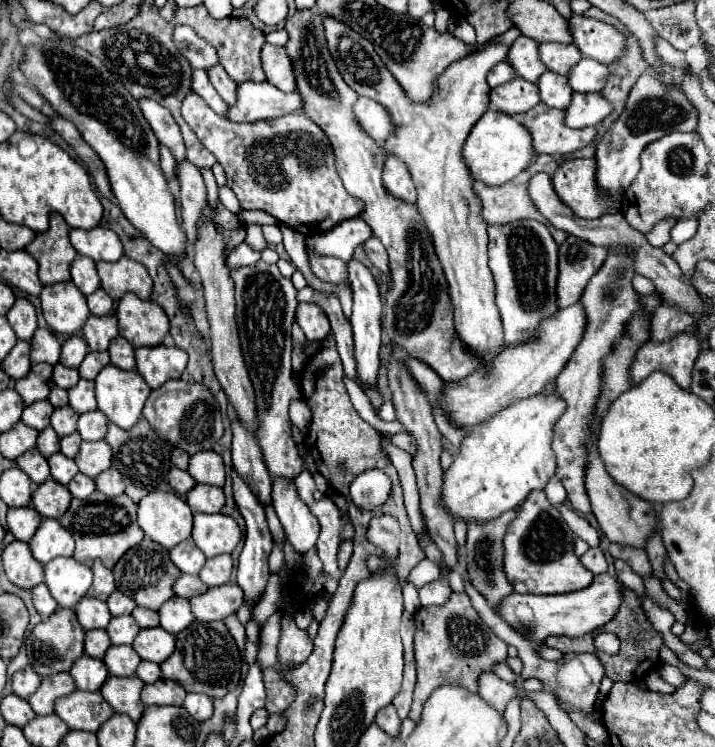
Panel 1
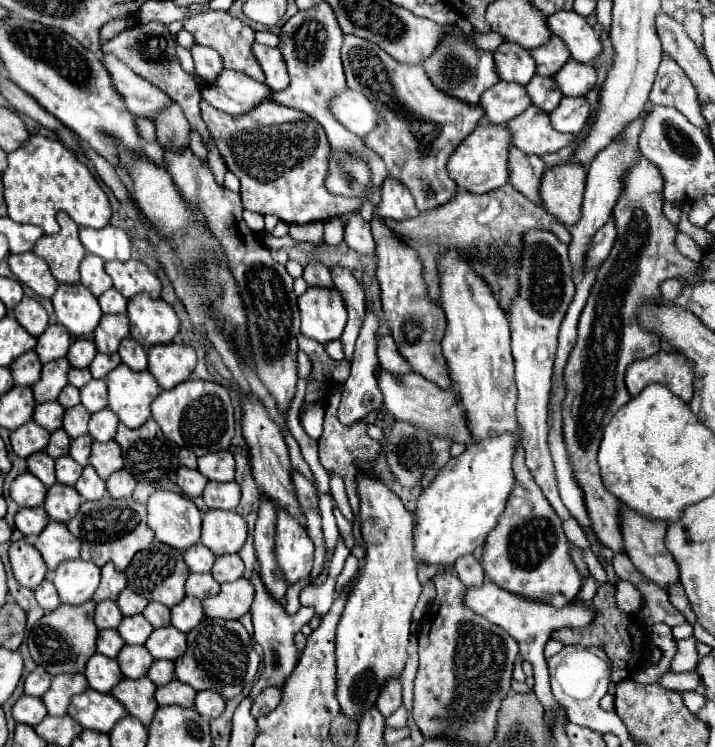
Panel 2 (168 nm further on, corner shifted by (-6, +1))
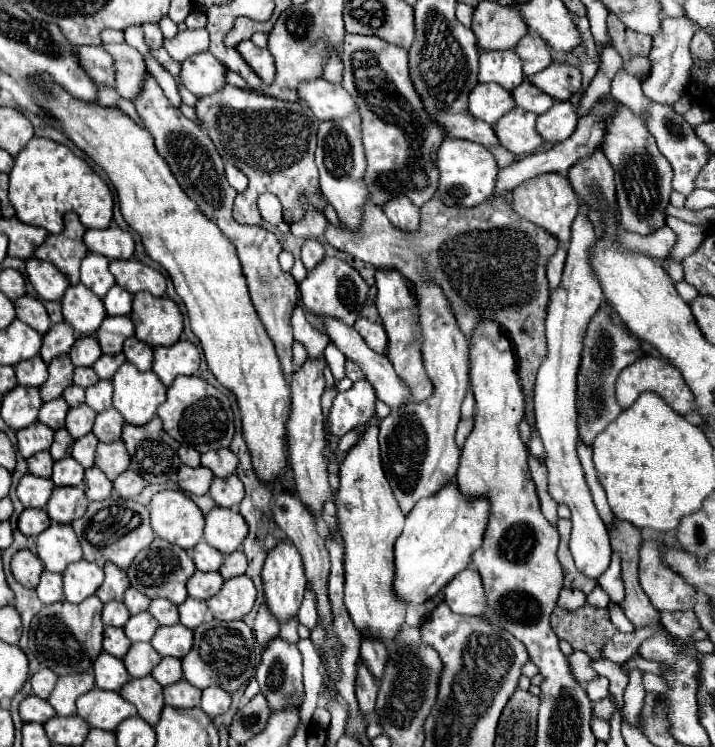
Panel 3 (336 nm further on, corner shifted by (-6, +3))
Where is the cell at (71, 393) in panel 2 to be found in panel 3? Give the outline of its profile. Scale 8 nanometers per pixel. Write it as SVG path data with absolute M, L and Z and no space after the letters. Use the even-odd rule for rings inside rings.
M70 385L70 387L64 391L62 397L66 399L66 403L68 403L70 407L78 407L78 405L84 403L84 389L78 387L78 385Z

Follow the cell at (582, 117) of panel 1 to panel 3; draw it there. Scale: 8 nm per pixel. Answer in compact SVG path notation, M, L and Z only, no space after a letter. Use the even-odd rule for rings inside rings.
M558 101L550 111L536 119L536 133L548 143L560 143L574 133L576 123L578 117L574 117L574 105Z

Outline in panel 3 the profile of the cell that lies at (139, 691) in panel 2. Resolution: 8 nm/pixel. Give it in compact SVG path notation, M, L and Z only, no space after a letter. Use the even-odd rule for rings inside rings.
M152 675L132 679L128 685L124 685L120 695L132 705L136 705L138 715L152 727L158 723L164 707L164 697L162 697L162 685Z

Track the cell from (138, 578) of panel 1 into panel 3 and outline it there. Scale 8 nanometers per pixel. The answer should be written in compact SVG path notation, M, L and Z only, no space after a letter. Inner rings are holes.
M158 537L136 555L134 563L128 569L128 577L130 577L132 587L138 589L140 593L144 593L146 597L150 597L150 599L162 597L162 599L168 599L168 601L180 605L188 597L186 581L194 575L194 571L196 571L194 561L188 557L188 553L182 547L172 545L172 543Z

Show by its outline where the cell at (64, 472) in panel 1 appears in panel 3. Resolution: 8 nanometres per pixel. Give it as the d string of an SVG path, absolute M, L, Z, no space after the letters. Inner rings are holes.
M64 457L62 461L54 463L52 481L54 481L56 487L82 485L82 481L84 481L84 467L78 465L72 457Z

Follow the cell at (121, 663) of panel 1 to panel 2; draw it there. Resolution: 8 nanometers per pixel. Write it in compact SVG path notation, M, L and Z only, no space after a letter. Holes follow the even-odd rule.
M124 645L118 653L118 665L122 669L122 675L128 679L138 679L146 675L152 661L154 657L148 653L148 649L138 645Z

